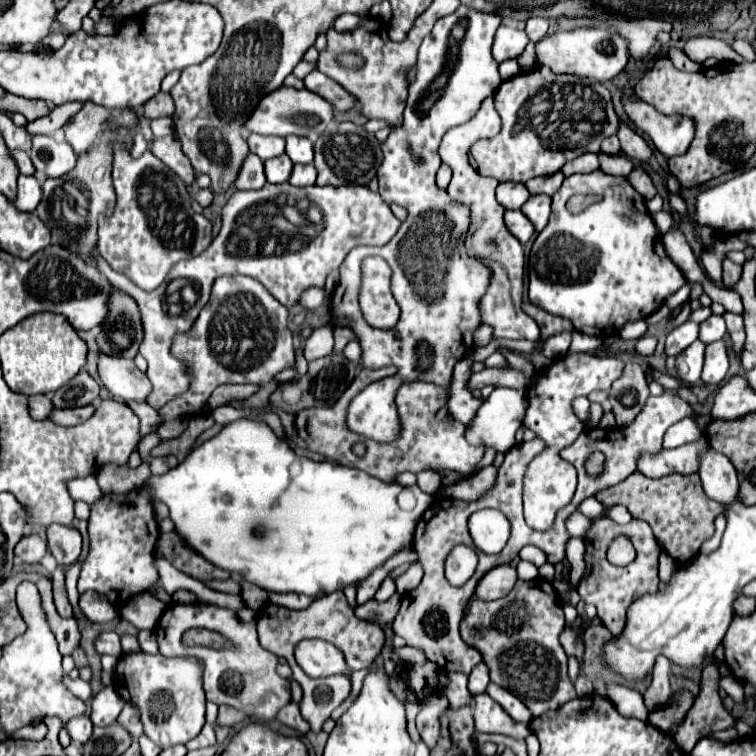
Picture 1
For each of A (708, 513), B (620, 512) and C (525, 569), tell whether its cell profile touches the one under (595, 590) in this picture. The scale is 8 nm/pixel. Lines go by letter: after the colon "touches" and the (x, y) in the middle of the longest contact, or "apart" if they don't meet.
A: touches (651, 530)
B: touches (618, 523)
C: apart

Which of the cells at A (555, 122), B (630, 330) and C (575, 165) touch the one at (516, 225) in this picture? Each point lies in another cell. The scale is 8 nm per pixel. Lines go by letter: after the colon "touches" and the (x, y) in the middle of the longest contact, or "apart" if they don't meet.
A: apart
B: apart
C: apart

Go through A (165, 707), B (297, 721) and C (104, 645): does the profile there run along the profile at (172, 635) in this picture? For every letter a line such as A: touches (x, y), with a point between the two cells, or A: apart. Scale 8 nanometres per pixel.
A: touches (193, 658)
B: touches (280, 710)
C: apart

